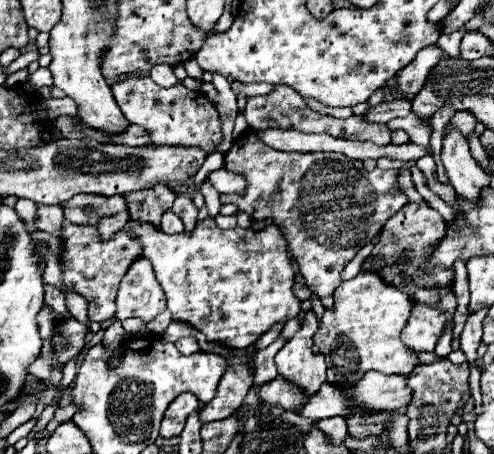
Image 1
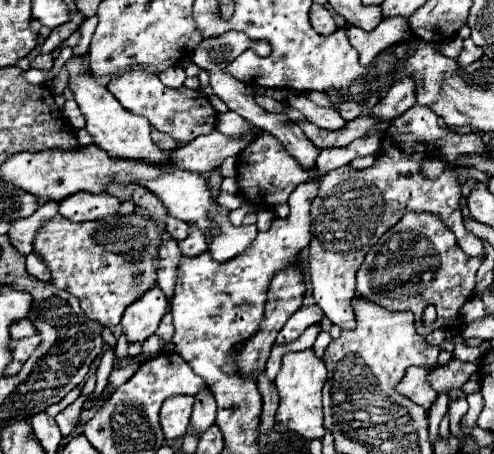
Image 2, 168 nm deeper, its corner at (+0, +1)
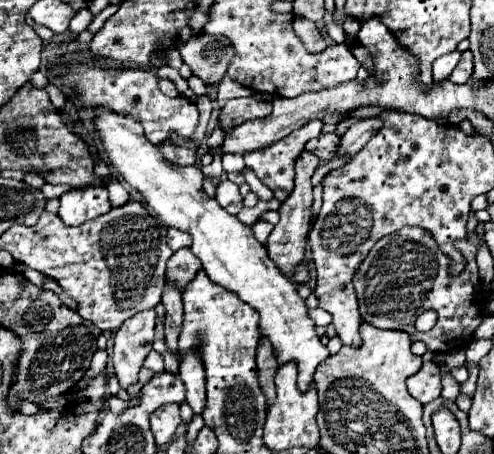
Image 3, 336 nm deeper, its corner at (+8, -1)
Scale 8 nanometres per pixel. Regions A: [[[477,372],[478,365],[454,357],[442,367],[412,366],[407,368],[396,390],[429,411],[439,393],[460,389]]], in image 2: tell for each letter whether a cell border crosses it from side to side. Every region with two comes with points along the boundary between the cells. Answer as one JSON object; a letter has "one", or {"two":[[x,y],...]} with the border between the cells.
{"A":{"two":[[433,367],[428,372],[427,377],[431,387],[438,393]]}}

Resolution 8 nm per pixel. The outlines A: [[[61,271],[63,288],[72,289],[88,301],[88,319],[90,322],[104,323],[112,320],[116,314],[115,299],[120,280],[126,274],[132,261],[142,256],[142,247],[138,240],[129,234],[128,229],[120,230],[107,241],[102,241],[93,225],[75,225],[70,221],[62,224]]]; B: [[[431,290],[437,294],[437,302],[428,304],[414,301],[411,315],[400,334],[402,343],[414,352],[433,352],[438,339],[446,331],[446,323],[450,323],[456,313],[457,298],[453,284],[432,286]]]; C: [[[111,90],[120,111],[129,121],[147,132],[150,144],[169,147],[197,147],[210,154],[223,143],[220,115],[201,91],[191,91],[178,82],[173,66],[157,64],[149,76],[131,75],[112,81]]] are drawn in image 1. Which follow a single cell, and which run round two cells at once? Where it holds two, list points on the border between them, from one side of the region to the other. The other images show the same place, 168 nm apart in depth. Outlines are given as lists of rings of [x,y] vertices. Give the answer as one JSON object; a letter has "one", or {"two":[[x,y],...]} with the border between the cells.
{"A":"one","B":"one","C":{"two":[[148,76],[161,86],[170,86],[177,82]]}}

